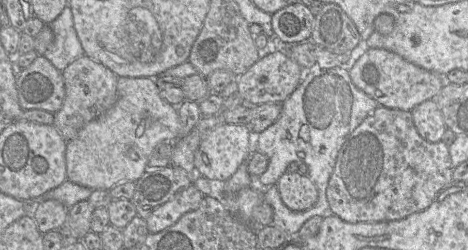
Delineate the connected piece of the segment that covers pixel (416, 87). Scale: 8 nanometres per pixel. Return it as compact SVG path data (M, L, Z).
M369 48L347 68L353 84L379 105L404 111L412 111L424 101L435 99L446 83L445 76L425 70L394 52L380 48Z

